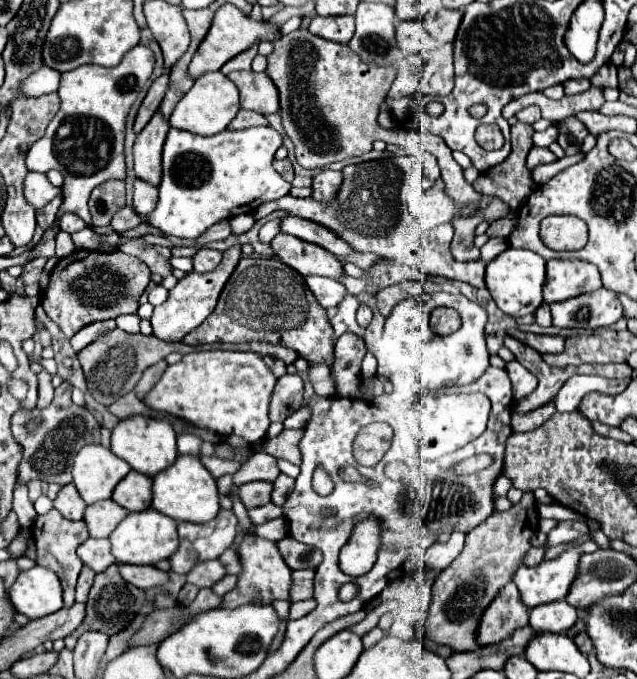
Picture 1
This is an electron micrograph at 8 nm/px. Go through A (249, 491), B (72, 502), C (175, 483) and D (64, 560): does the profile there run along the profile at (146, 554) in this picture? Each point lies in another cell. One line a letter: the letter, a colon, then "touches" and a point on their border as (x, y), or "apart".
A: apart
B: apart
C: touches (164, 514)
D: apart

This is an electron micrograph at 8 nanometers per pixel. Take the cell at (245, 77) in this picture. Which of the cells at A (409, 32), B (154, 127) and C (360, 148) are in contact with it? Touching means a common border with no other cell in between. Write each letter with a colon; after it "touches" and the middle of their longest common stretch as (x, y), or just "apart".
A: apart
B: apart
C: touches (276, 89)

